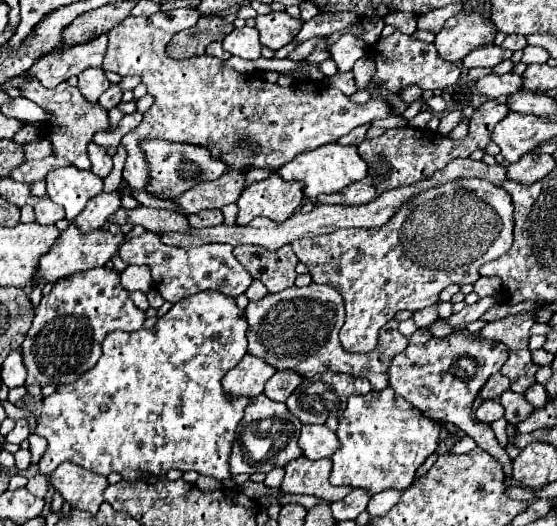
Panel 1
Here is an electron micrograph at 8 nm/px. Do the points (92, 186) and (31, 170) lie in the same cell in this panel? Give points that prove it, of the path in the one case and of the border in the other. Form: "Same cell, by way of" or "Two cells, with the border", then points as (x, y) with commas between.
Two cells, with the border (45, 180), (46, 175), (48, 175), (50, 171), (53, 171), (54, 169), (63, 166), (68, 166), (69, 164)

